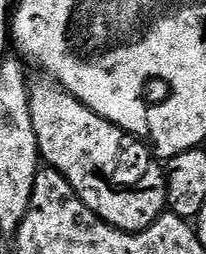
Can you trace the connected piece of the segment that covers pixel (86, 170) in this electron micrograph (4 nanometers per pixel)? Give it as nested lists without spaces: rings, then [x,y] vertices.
[[[34,80],[29,90],[31,99],[31,123],[35,123],[35,139],[39,139],[41,160],[46,166],[59,171],[71,183],[75,195],[99,219],[111,227],[128,233],[138,233],[161,218],[167,209],[167,179],[165,165],[155,156],[154,150],[140,137],[103,119],[94,109],[88,109],[82,101],[76,101],[56,80]]]

